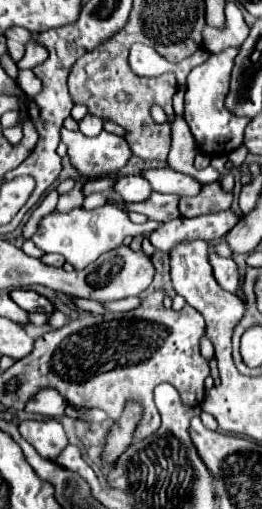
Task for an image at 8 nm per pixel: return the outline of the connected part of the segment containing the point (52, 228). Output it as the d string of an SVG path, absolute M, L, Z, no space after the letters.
M106 203L98 209L86 211L84 207L76 207L68 213L60 213L60 211L52 211L50 215L42 217L36 235L32 237L32 241L36 243L38 249L42 249L44 253L60 253L66 257L68 263L74 265L74 269L84 269L88 263L96 261L96 257L100 253L106 253L110 249L114 249L116 245L122 245L124 237L134 237L138 233L150 233L158 227L158 223L148 221L144 225L134 225L128 219L128 213L118 209L112 203Z

